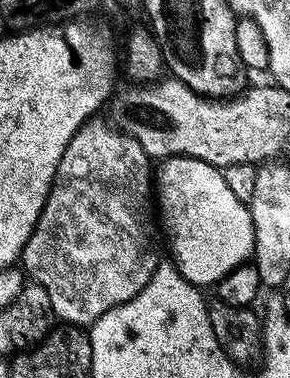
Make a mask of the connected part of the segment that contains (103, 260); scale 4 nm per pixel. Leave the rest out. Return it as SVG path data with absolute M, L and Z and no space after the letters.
M91 118L76 130L60 158L48 202L44 202L44 210L40 210L40 218L24 246L20 264L33 283L48 290L52 310L59 321L70 326L89 326L108 310L136 298L136 294L148 286L160 263L158 232L151 156L136 138L118 131L109 119Z

